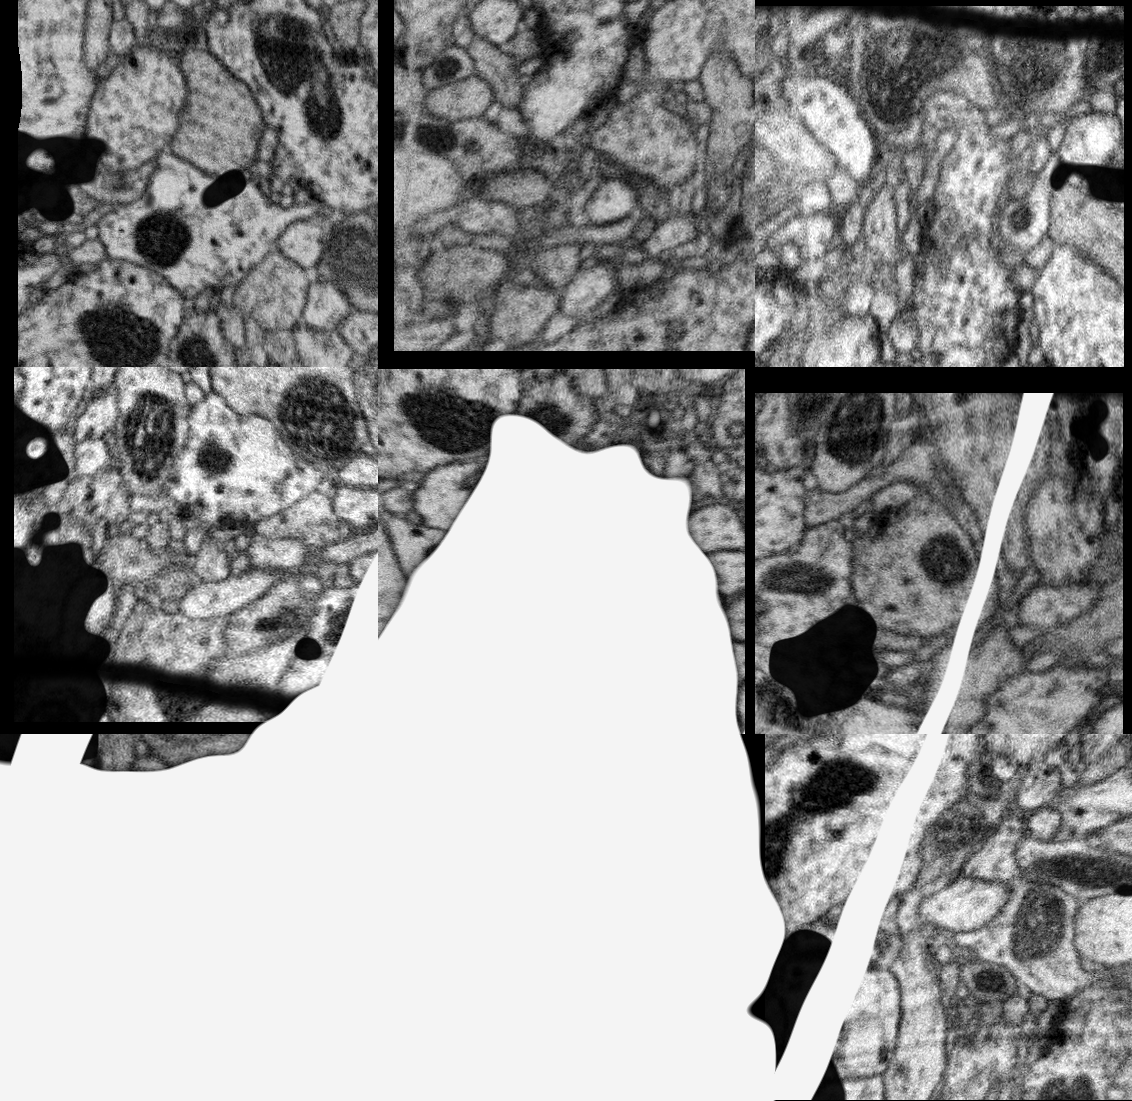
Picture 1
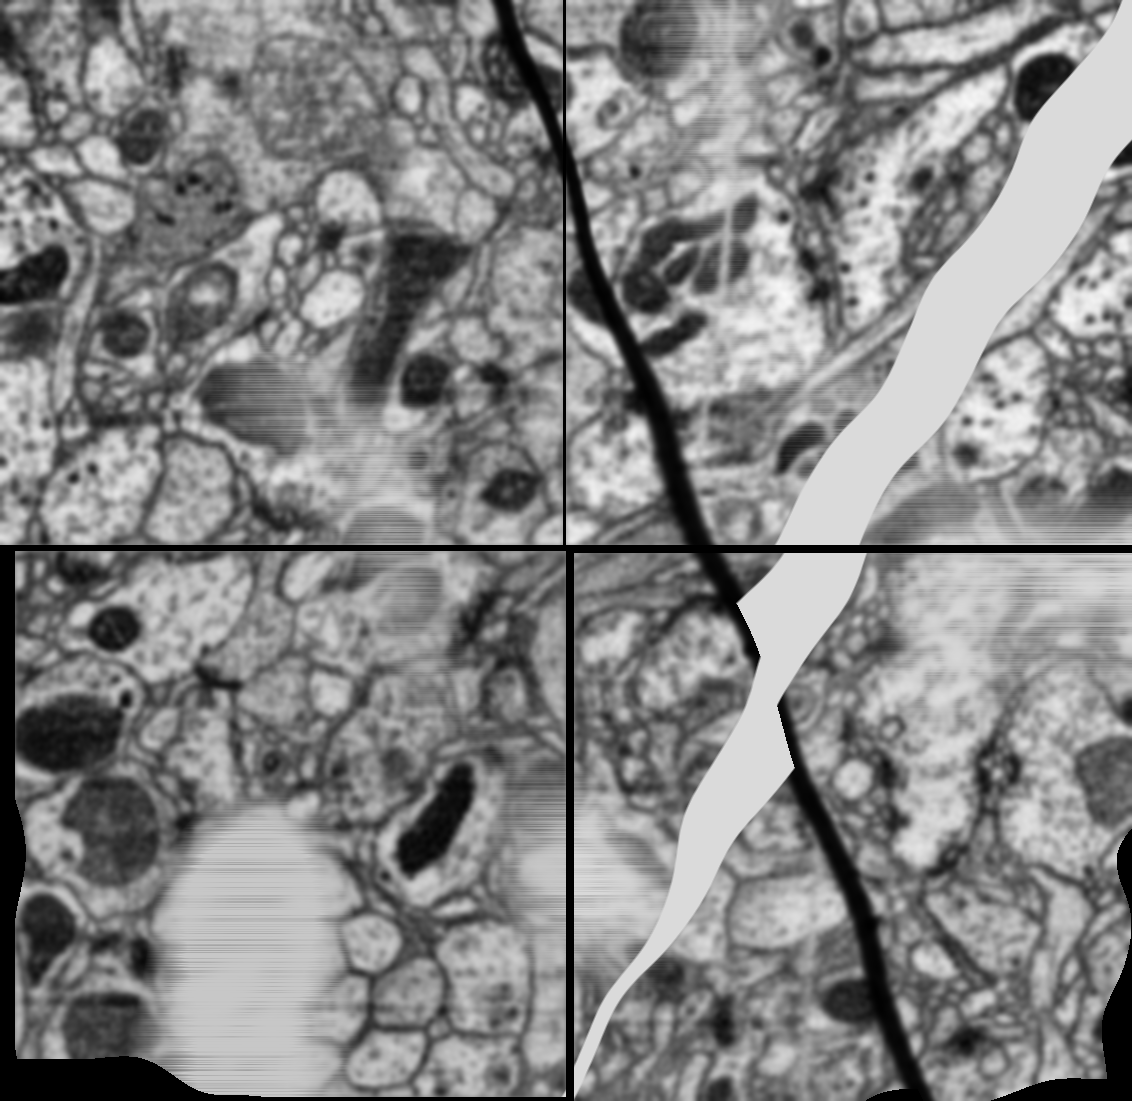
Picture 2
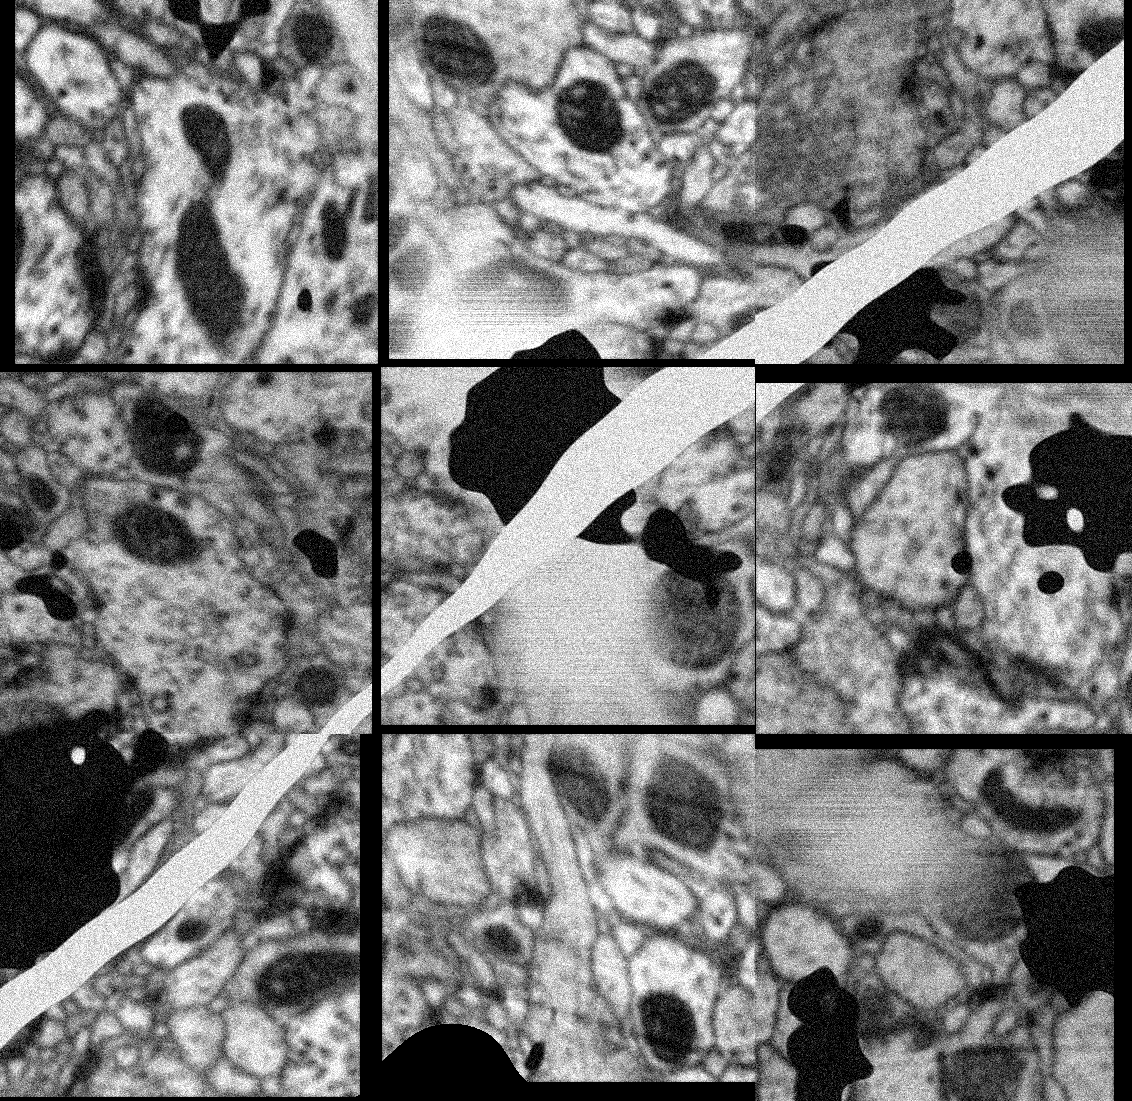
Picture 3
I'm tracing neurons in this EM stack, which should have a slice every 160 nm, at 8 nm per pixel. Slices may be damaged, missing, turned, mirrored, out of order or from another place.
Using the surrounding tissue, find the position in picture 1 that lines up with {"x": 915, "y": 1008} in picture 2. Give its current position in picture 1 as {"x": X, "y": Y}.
{"x": 584, "y": 271}

